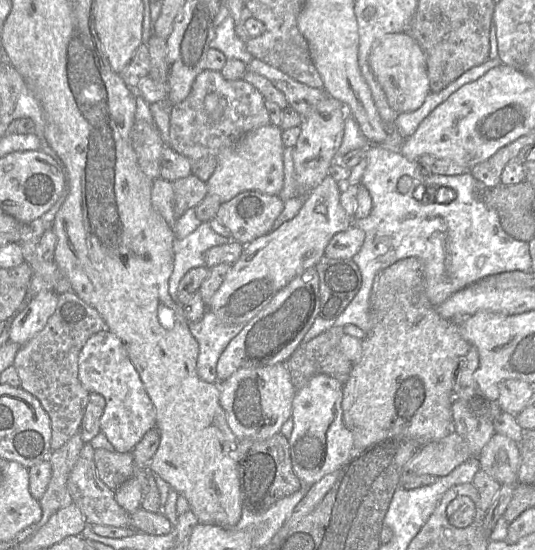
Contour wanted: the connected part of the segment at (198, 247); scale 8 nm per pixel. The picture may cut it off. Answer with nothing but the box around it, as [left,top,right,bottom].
[168,222,231,303]

